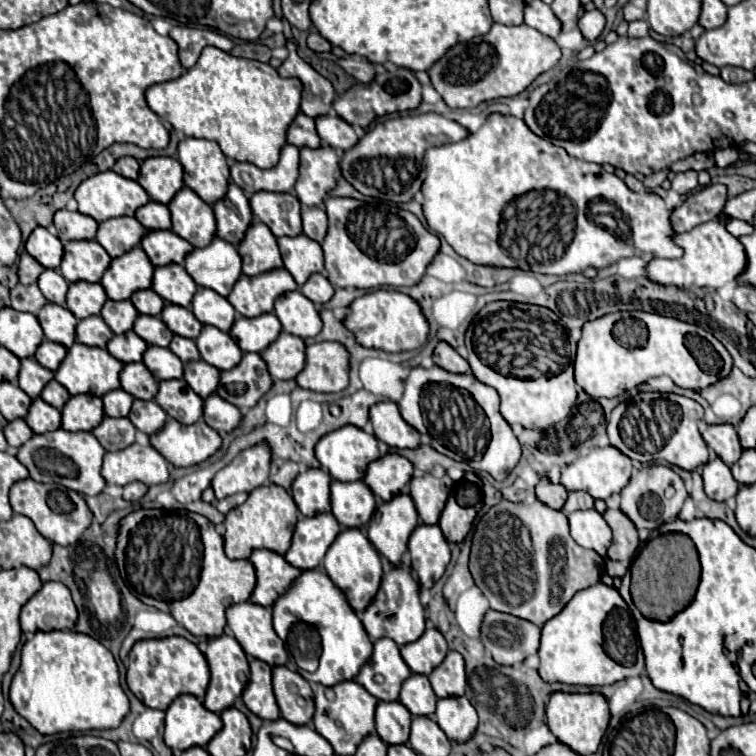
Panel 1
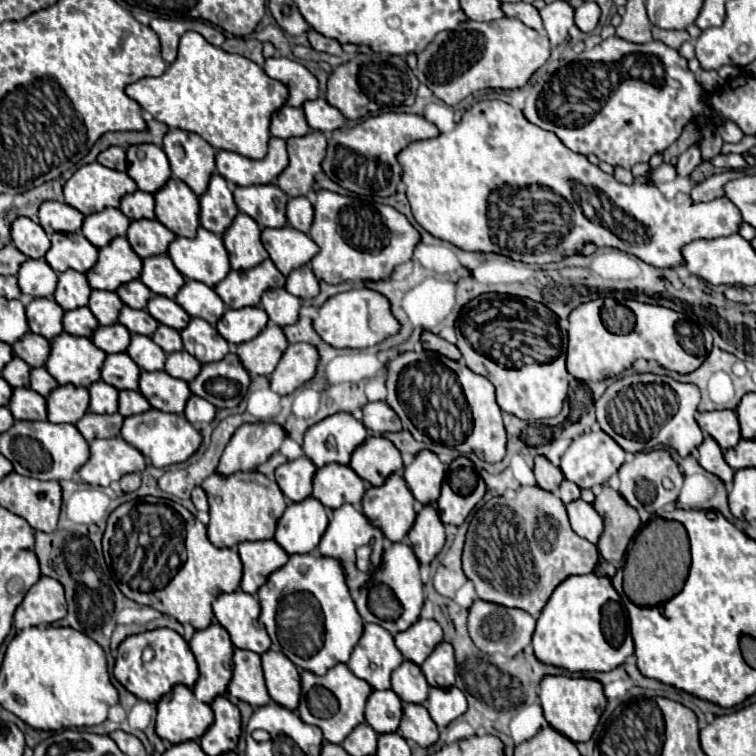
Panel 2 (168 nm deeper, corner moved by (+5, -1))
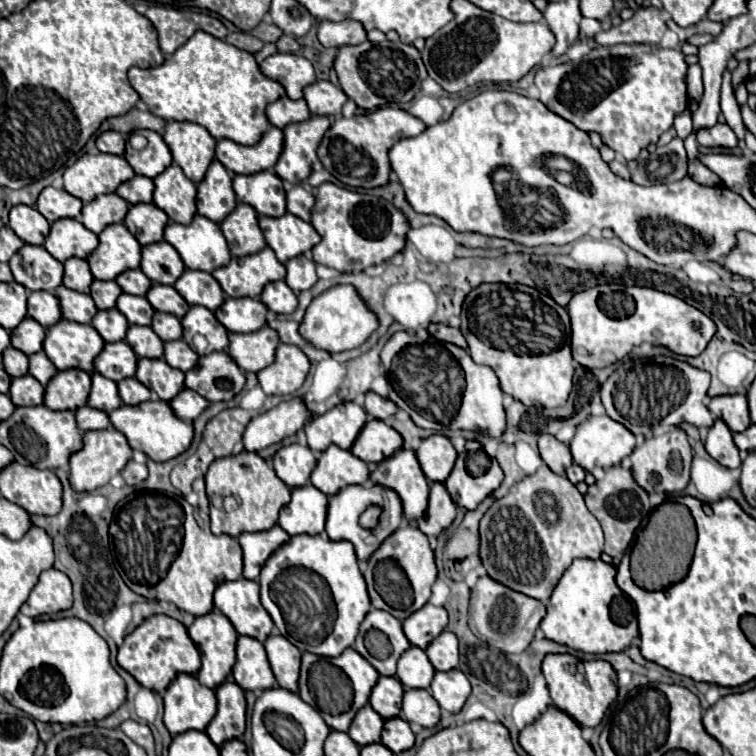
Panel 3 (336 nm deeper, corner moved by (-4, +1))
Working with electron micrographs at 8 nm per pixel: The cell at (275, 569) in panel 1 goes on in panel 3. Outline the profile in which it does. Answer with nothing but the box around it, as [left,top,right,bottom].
[239,524,289,580]

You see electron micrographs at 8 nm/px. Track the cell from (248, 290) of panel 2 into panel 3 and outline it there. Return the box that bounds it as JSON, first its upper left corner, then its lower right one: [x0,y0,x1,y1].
[213,246,283,298]

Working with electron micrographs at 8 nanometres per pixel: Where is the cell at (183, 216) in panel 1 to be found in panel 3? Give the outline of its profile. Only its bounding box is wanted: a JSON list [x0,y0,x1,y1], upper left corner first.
[153,164,197,224]

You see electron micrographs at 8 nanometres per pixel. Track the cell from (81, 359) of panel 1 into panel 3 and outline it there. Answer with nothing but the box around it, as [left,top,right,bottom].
[43,318,103,374]

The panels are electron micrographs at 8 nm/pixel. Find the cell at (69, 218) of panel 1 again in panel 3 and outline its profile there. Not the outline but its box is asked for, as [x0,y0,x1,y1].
[35,186,83,222]

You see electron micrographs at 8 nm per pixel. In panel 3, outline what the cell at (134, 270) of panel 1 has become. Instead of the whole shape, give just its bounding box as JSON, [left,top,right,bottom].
[87,224,141,280]

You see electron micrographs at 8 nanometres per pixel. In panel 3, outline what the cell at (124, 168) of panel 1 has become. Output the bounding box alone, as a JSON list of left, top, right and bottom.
[95,130,125,156]

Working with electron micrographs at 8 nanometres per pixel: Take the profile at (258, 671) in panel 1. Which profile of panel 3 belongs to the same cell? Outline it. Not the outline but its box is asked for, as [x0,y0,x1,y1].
[233,636,275,690]

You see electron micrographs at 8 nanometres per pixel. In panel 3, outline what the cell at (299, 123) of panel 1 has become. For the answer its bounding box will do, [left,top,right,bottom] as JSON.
[265,96,311,128]

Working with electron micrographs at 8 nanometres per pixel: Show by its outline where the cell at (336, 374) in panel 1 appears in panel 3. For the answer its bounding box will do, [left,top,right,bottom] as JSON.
[257,344,309,394]

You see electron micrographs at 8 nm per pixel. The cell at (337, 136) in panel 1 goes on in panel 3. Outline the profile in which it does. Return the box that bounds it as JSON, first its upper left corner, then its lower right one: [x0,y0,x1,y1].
[303,80,347,116]

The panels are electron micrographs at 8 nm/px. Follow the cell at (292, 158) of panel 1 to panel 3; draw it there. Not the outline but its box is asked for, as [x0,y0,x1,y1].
[215,126,283,174]

